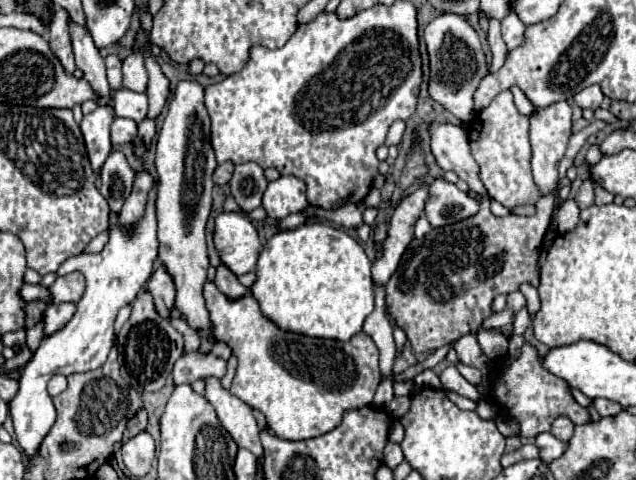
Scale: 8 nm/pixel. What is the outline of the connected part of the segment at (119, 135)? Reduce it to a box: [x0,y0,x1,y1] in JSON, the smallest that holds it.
[111,117,137,145]

